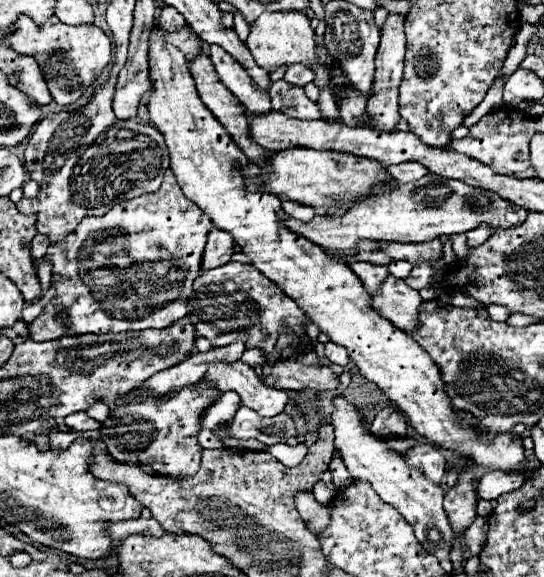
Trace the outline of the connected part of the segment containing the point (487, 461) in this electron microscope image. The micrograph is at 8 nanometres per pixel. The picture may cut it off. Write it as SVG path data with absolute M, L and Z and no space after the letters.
M157 27L149 41L149 71L155 85L155 93L149 99L149 117L165 135L171 169L183 195L203 209L215 227L227 231L251 263L287 293L321 333L333 343L347 347L359 373L373 381L395 407L405 413L409 425L419 435L441 449L463 455L477 467L489 471L523 471L527 457L521 437L513 433L495 433L493 441L489 441L489 433L479 431L477 419L471 413L453 409L437 363L411 335L397 329L369 305L371 295L351 267L331 257L323 247L309 239L287 231L287 227L279 223L285 215L279 197L247 191L243 175L235 169L235 161L245 163L247 157L215 115L199 103L185 55L169 43L163 43L163 35Z

